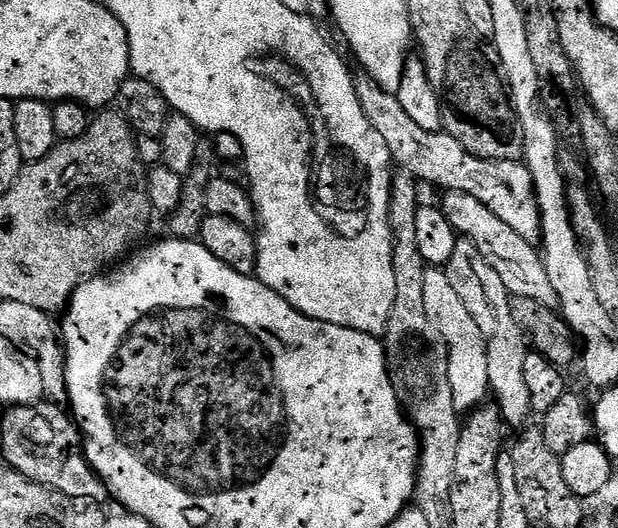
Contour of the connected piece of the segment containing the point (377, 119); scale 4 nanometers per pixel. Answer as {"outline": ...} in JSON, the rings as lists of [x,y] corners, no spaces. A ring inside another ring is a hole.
{"outline":[[[364,77],[364,80],[361,78],[357,82],[356,92],[358,101],[362,105],[362,113],[366,113],[366,121],[370,121],[370,125],[374,125],[374,129],[378,129],[382,141],[386,141],[386,149],[390,149],[393,164],[399,170],[413,175],[421,184],[433,183],[434,186],[441,187],[441,192],[468,193],[470,197],[482,201],[482,205],[486,205],[486,209],[490,209],[499,219],[506,221],[506,225],[510,225],[510,229],[514,229],[514,233],[526,237],[526,241],[531,243],[539,244],[541,242],[540,210],[536,200],[534,181],[530,177],[530,169],[526,164],[522,161],[490,161],[482,157],[474,157],[474,153],[470,153],[454,136],[421,129],[406,113],[406,109],[402,109],[399,98],[393,92],[378,86],[371,77]]]}

